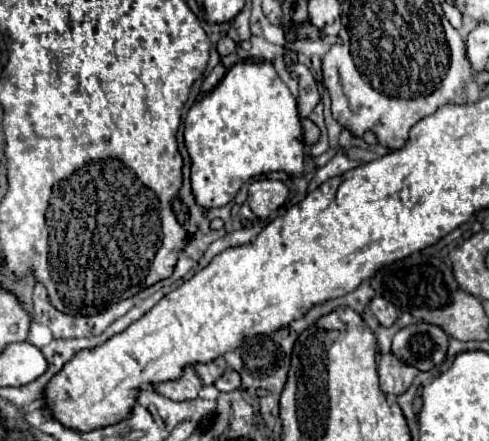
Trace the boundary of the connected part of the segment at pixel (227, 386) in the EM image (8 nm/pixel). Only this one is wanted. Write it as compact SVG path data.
M227 369L227 371L223 373L223 377L215 381L215 387L217 387L219 391L225 391L225 393L235 391L239 385L241 385L241 377L239 377L239 373L233 371L233 369Z

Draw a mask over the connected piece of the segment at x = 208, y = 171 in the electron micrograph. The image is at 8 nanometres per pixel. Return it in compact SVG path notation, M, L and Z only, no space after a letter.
M237 63L211 95L205 95L189 109L185 119L185 145L193 161L191 187L197 203L203 207L227 205L243 183L271 171L285 171L293 179L299 179L303 175L303 127L299 121L297 97L279 79L271 63Z

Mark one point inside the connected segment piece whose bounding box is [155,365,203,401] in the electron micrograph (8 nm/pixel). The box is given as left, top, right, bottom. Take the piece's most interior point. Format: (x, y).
(187, 387)

